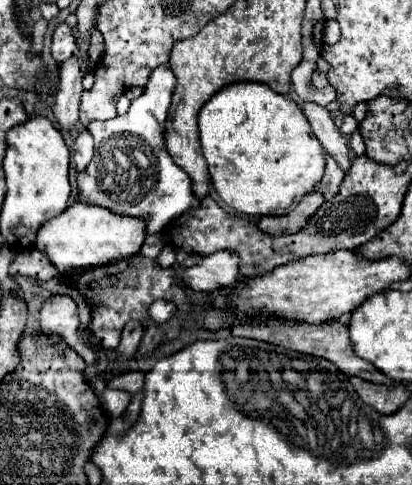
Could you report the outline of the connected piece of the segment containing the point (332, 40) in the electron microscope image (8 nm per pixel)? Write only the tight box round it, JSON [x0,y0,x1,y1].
[325,21,339,45]

